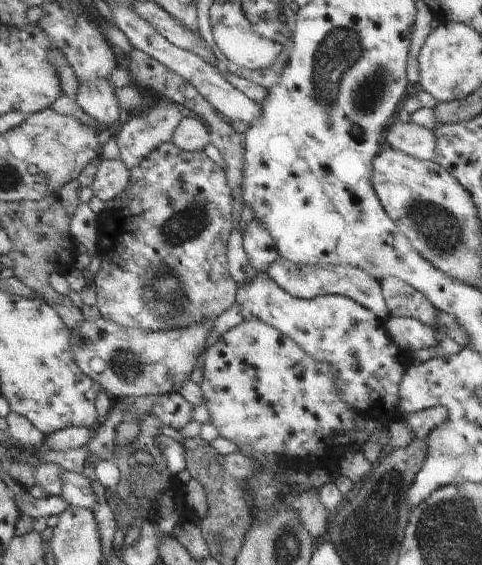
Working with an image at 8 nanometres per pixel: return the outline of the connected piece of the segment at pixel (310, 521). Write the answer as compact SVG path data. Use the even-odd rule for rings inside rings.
M318 489L303 491L298 498L298 503L302 525L307 529L312 539L325 535L325 532L328 531L331 512L325 509L323 503L319 501Z

